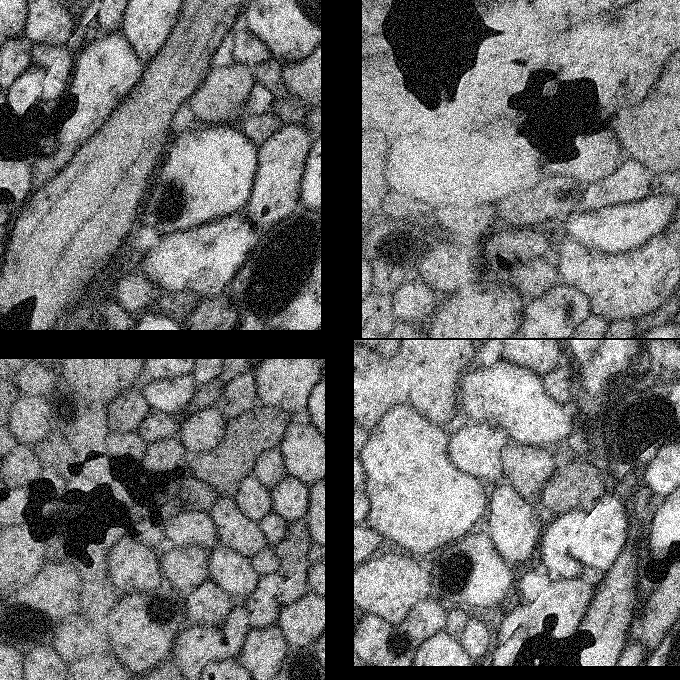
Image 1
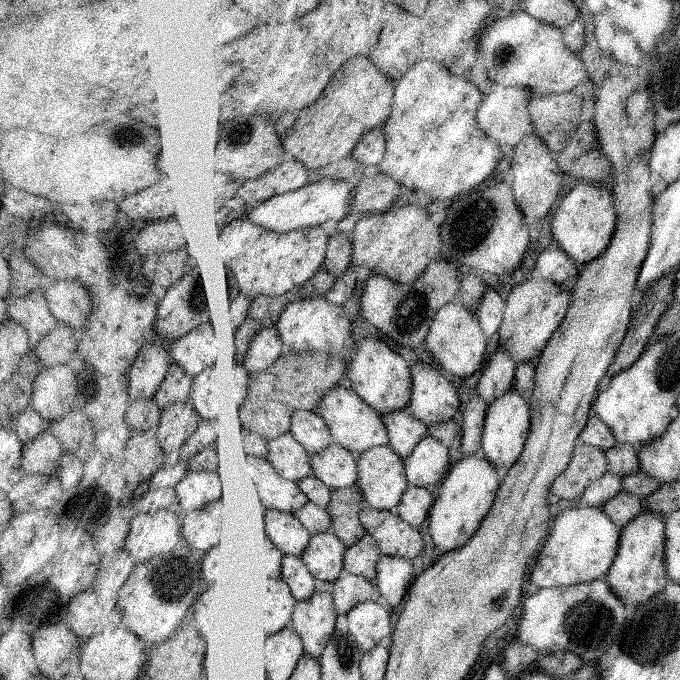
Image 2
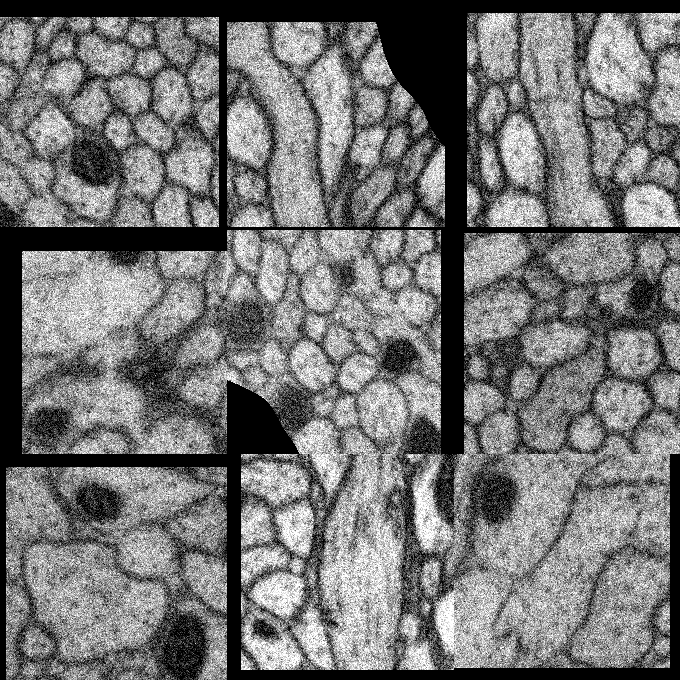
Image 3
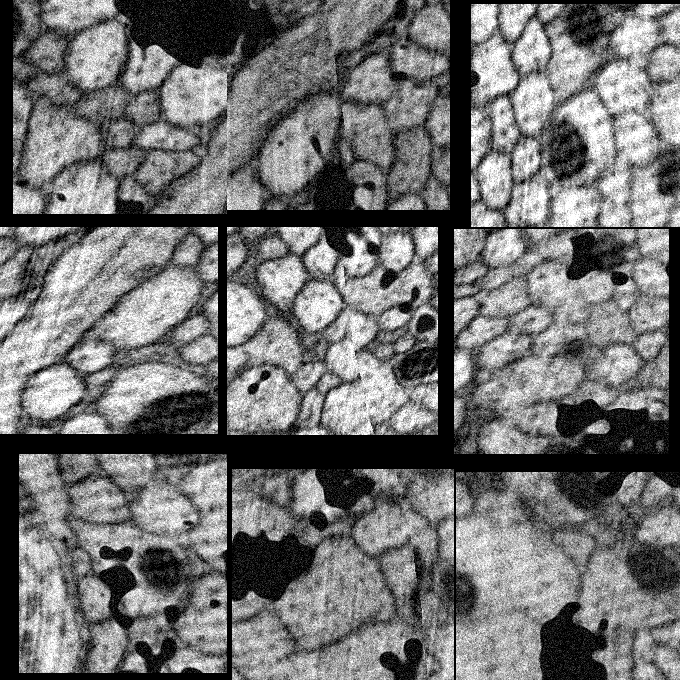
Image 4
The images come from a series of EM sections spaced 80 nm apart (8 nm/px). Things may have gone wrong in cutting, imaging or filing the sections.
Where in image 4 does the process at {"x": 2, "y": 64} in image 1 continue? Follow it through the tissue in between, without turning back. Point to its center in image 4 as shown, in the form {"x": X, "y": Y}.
{"x": 318, "y": 261}

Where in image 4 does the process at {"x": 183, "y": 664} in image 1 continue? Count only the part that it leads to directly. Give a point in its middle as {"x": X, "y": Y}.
{"x": 532, "y": 99}

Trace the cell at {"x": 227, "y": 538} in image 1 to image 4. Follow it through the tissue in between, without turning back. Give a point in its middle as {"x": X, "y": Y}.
{"x": 464, "y": 241}

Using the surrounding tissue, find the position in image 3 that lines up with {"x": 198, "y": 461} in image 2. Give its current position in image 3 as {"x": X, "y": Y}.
{"x": 53, "y": 60}

